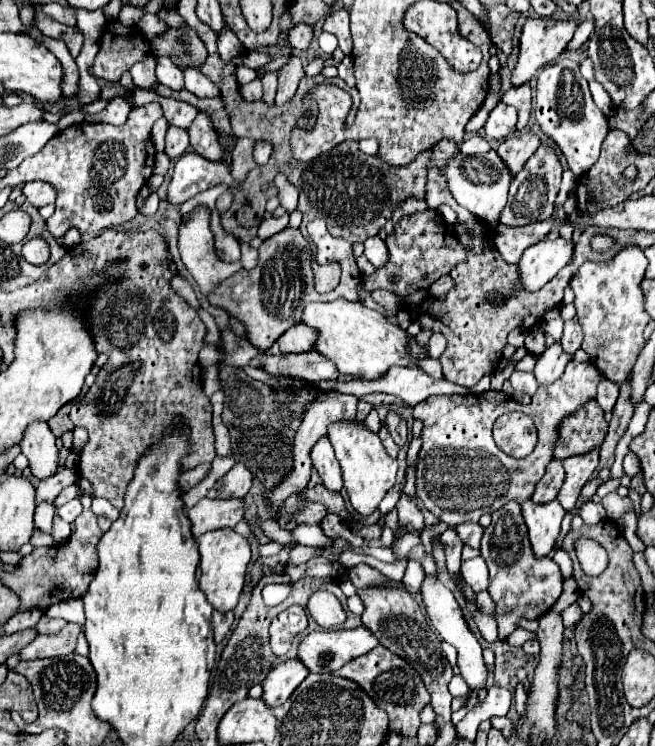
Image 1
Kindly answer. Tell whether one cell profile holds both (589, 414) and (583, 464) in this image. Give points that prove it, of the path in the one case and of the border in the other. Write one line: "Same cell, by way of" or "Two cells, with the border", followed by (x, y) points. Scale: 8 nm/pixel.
Two cells, with the border (562, 460), (567, 458), (574, 458), (576, 455), (589, 454), (590, 451), (598, 449)

